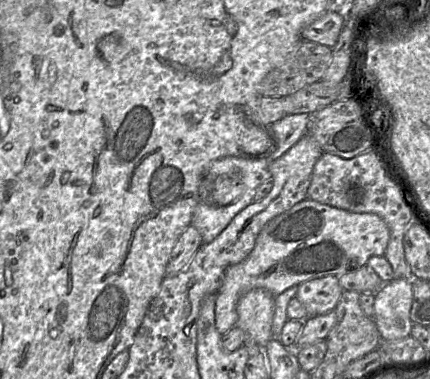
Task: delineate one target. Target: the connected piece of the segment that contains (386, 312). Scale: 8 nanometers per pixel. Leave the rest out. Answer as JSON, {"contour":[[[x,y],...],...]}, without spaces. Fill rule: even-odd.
{"contour":[[[411,276],[384,283],[375,294],[373,320],[382,341],[399,340],[410,335],[412,299]]]}

